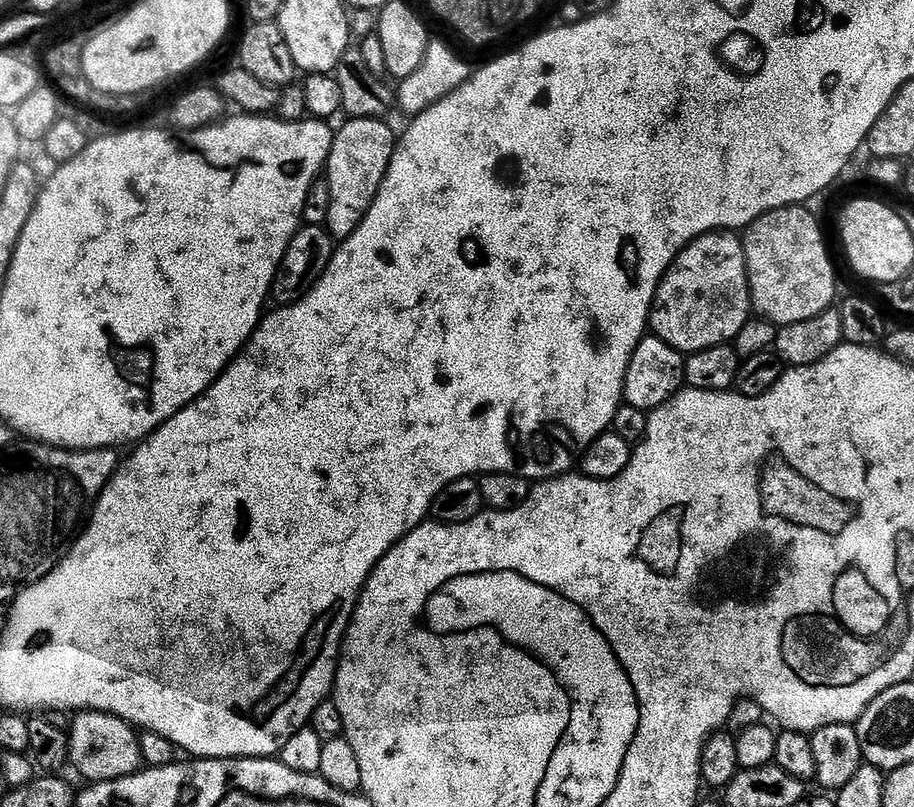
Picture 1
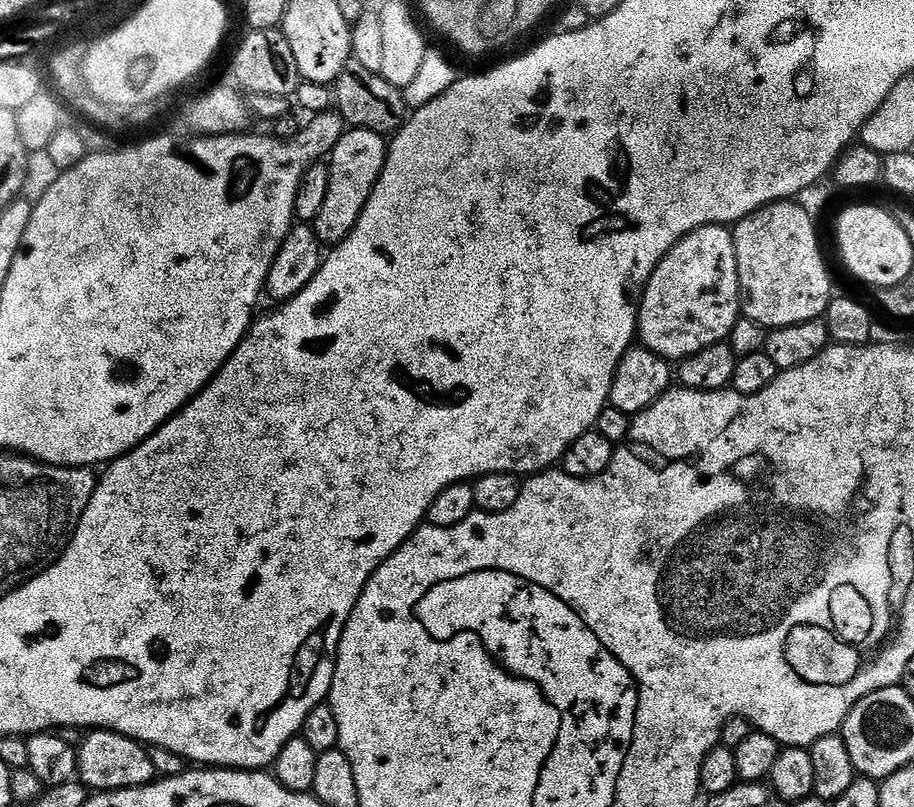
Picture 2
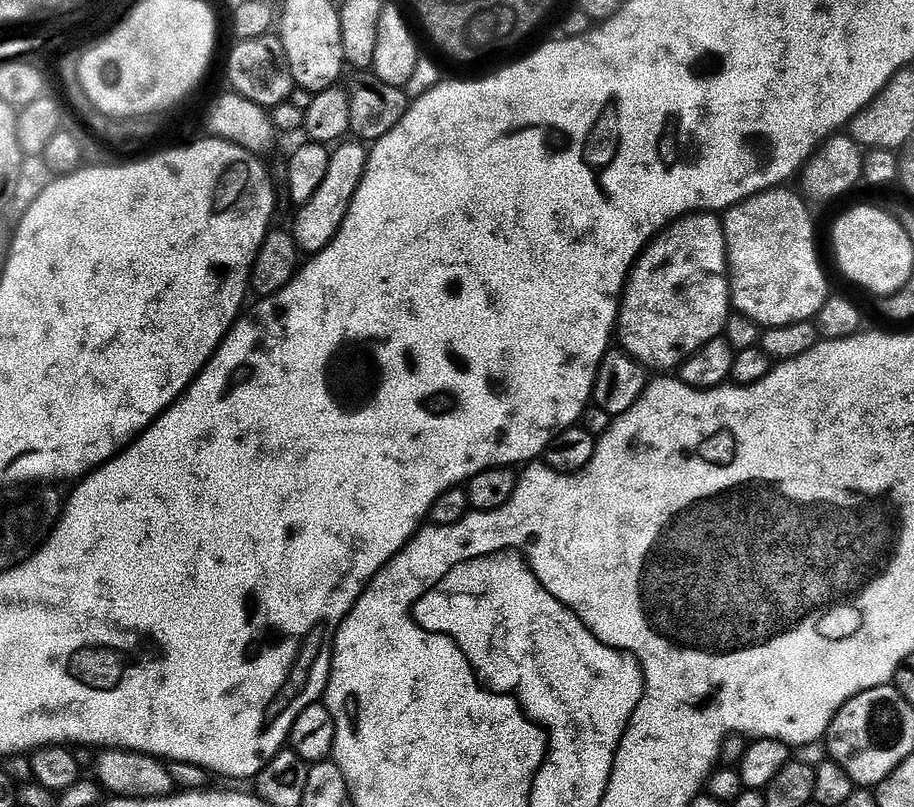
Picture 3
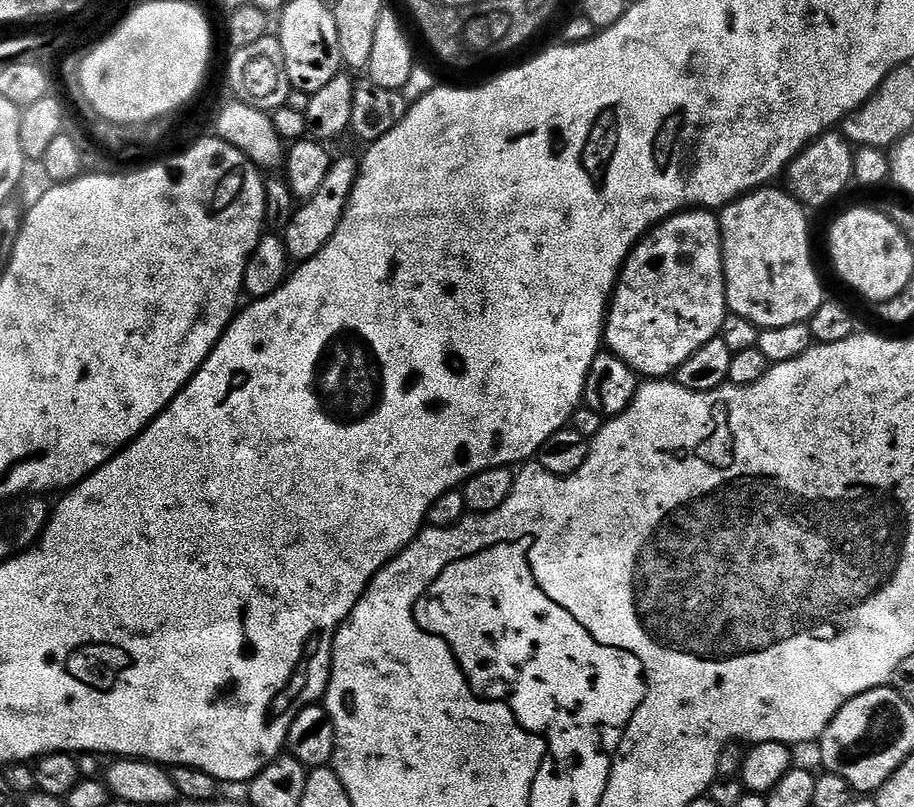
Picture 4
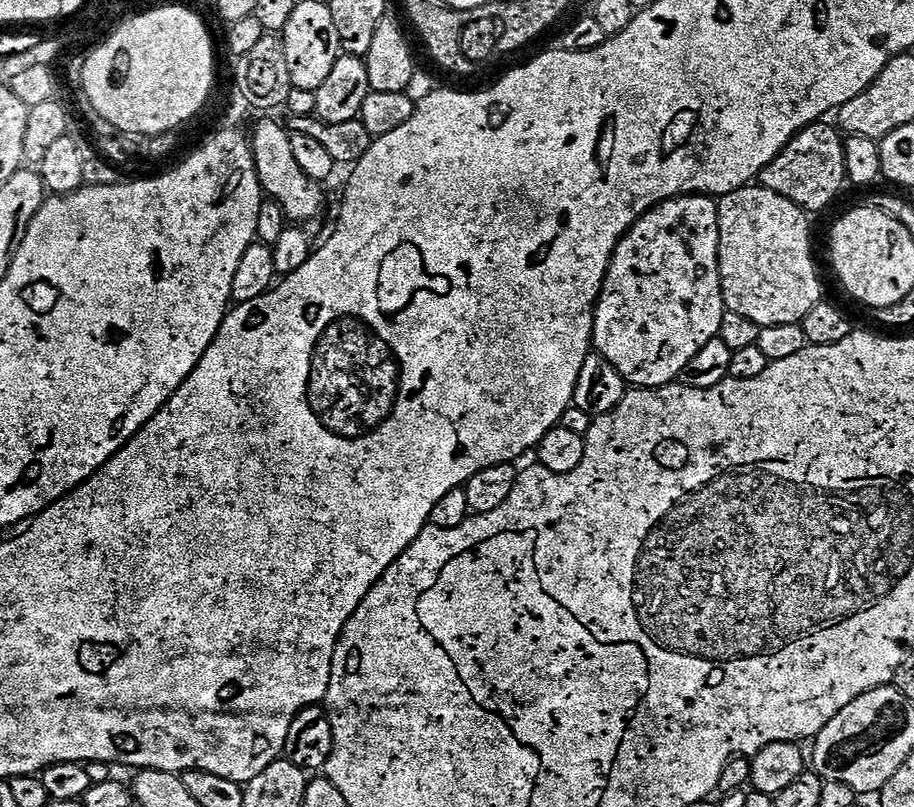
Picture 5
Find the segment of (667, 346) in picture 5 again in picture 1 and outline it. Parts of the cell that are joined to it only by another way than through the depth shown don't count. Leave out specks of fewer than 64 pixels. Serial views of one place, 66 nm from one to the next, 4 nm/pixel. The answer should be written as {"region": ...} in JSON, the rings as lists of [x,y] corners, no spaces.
{"region":[[[728,230],[709,232],[691,240],[660,279],[650,328],[657,339],[674,351],[691,354],[719,344],[732,344],[753,312],[741,237]]]}

